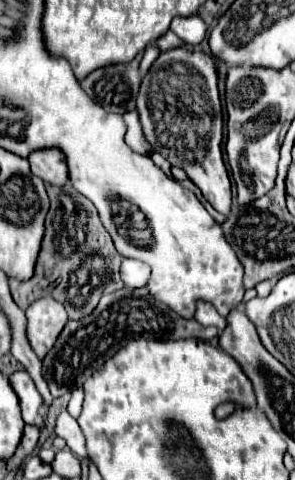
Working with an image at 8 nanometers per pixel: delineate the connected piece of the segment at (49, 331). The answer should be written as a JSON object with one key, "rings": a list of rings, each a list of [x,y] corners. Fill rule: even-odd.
{"rings":[[[47,296],[29,304],[25,316],[27,316],[27,340],[33,352],[43,360],[45,354],[53,348],[63,326],[67,324],[67,312],[55,298]]]}

